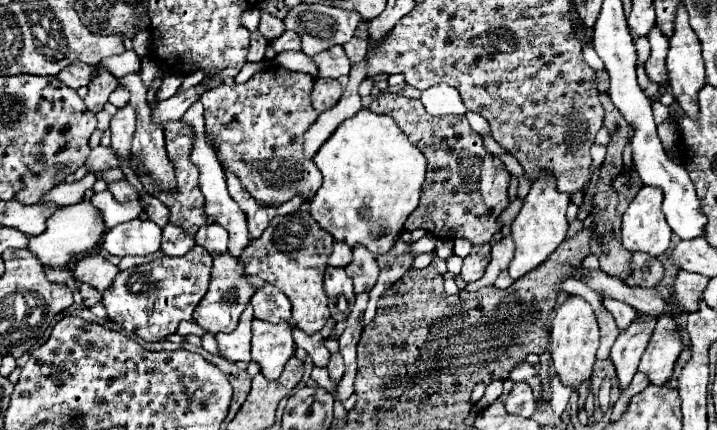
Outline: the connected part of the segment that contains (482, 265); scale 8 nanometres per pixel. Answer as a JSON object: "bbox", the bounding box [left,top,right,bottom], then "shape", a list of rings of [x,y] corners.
{"bbox":[460,244,490,282],"shape":[[[484,244],[482,248],[472,248],[472,252],[464,258],[464,266],[460,272],[460,278],[464,282],[476,282],[484,276],[484,270],[490,262],[490,244]]]}

